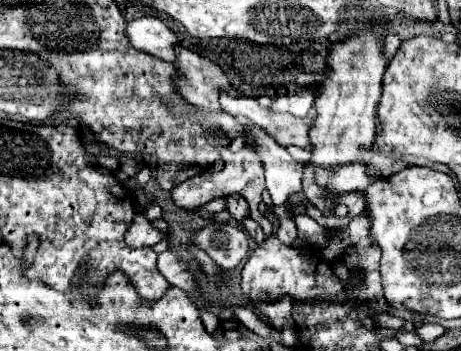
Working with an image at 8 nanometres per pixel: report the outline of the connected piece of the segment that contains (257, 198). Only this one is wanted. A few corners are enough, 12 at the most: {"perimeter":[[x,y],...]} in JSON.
{"perimeter":[[220,149],[224,169],[204,171],[172,189],[178,207],[192,209],[238,193],[266,238],[272,225],[258,213],[264,191],[254,151]]}

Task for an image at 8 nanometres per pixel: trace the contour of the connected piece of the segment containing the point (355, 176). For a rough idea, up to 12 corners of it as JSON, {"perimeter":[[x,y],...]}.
{"perimeter":[[366,159],[334,171],[316,169],[318,185],[336,193],[364,191],[376,181]]}

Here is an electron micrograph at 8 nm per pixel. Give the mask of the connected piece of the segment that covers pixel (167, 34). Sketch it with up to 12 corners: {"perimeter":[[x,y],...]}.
{"perimeter":[[158,17],[128,21],[128,41],[174,61],[176,35]]}

